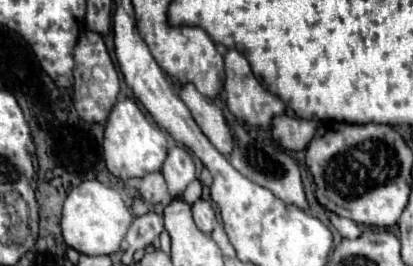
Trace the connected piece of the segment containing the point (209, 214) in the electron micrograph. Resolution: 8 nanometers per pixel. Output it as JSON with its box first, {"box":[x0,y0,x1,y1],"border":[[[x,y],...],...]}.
{"box":[192,199,216,233],"border":[[[198,199],[194,205],[192,205],[192,213],[194,213],[194,221],[198,225],[200,231],[204,233],[210,233],[216,225],[216,213],[210,205],[210,201],[206,199]]]}

